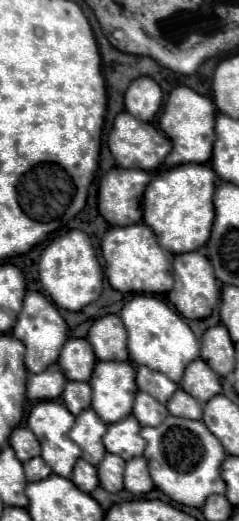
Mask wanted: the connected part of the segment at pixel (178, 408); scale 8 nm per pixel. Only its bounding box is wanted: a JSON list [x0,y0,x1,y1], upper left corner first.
[166,388,202,420]

